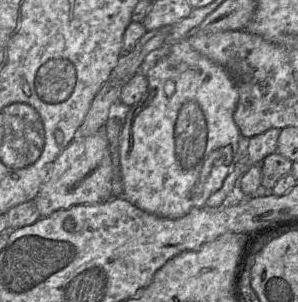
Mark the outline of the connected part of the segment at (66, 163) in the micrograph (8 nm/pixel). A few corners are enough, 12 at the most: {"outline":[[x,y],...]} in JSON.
{"outline":[[105,131],[74,138],[34,198],[41,217],[110,200]]}

